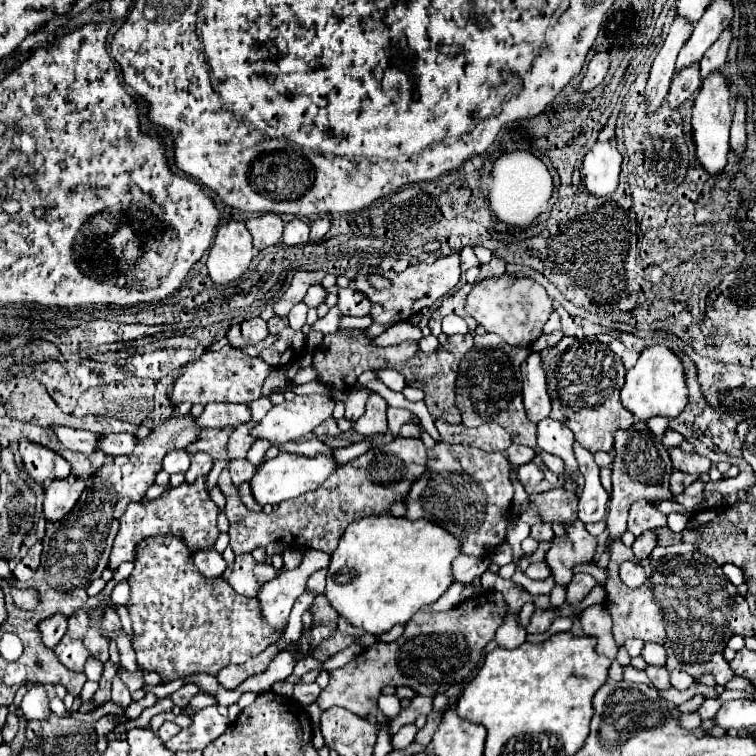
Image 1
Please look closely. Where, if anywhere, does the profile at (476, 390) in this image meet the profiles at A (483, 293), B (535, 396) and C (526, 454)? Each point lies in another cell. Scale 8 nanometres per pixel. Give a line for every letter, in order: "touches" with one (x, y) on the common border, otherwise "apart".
A: touches (506, 341)
B: touches (521, 392)
C: touches (524, 445)

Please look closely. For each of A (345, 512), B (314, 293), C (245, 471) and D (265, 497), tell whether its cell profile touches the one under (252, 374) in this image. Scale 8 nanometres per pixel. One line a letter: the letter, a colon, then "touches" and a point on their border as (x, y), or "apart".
A: apart
B: apart
C: apart
D: apart

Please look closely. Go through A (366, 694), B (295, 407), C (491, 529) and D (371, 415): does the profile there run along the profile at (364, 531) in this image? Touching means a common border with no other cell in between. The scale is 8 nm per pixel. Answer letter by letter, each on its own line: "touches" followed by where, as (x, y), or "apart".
A: touches (414, 615)
B: apart
C: touches (440, 526)
D: apart

